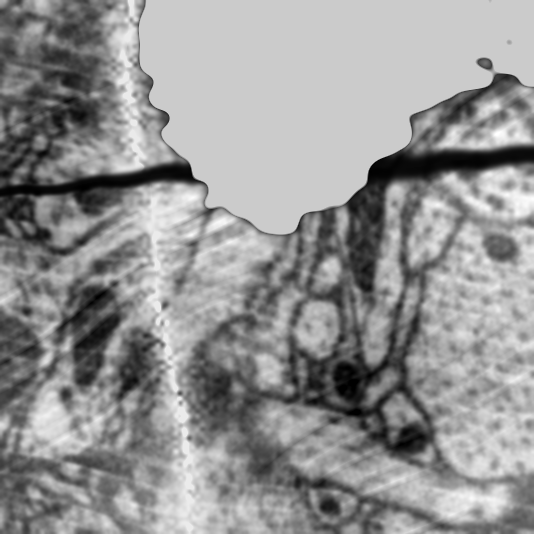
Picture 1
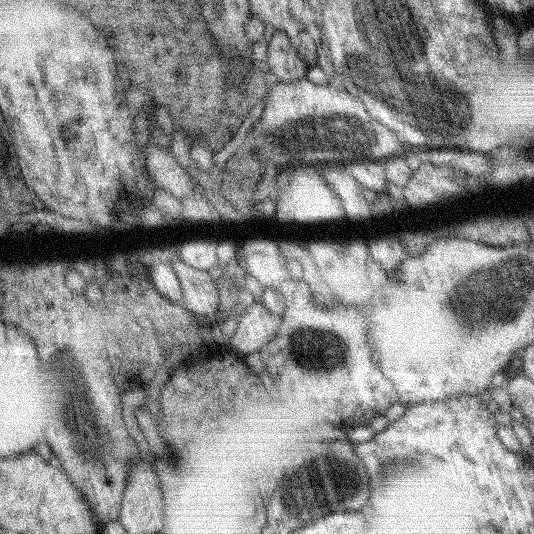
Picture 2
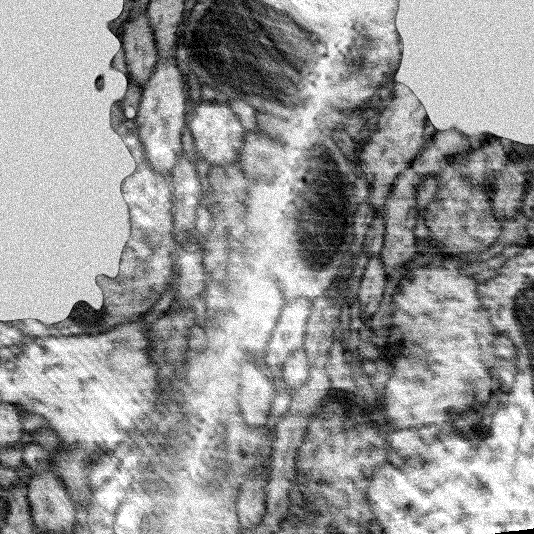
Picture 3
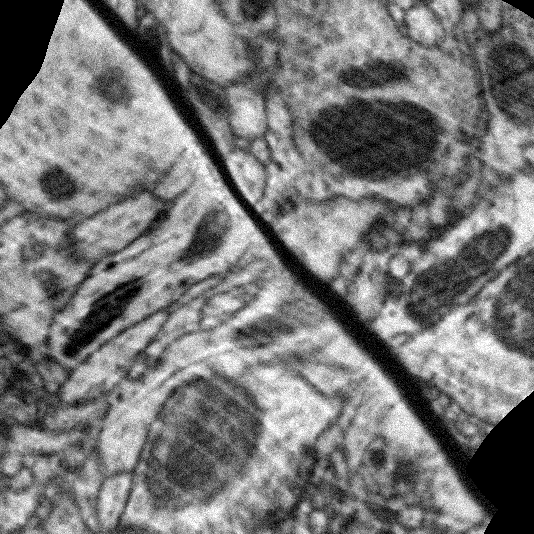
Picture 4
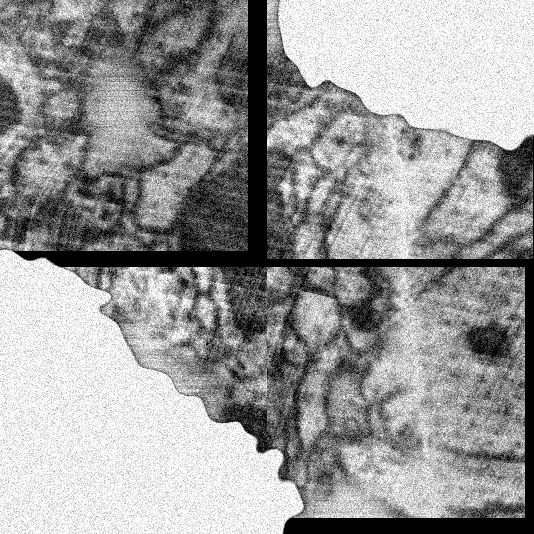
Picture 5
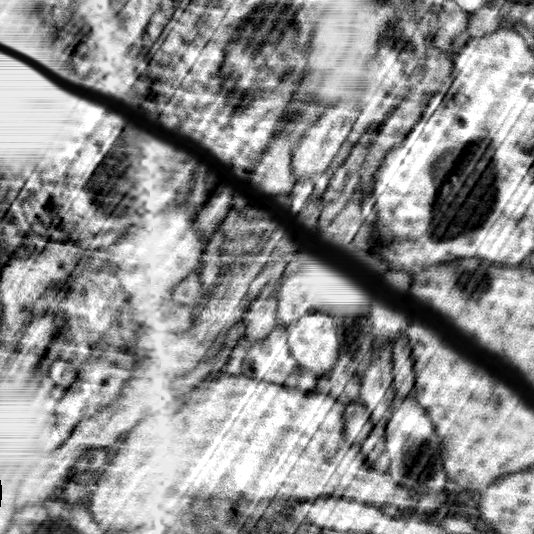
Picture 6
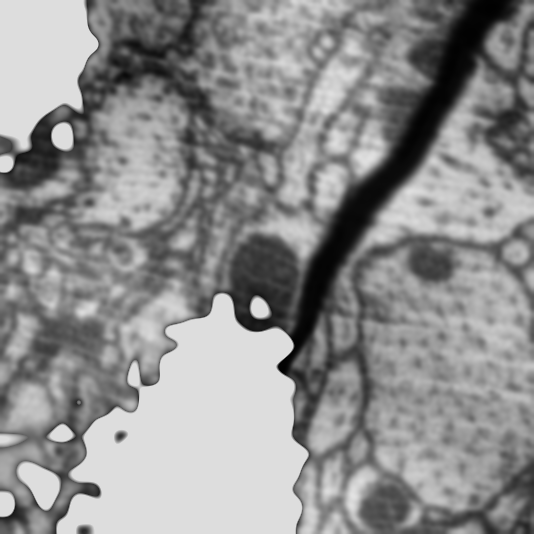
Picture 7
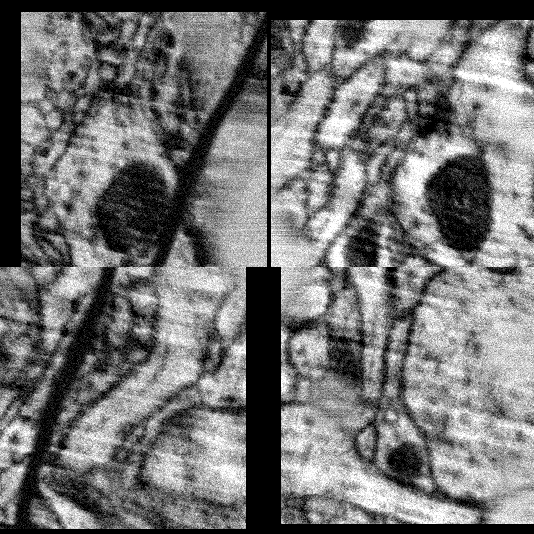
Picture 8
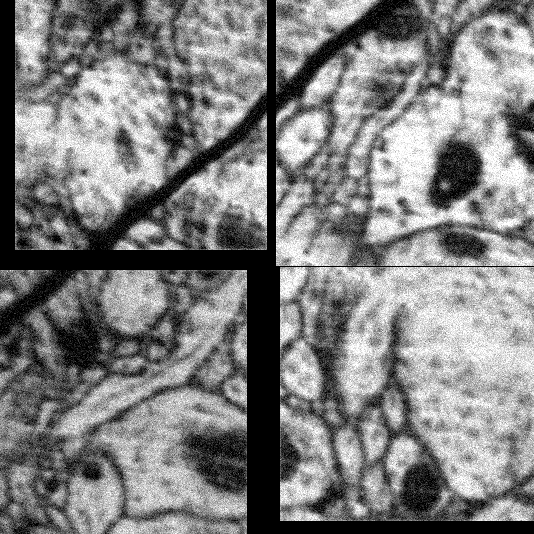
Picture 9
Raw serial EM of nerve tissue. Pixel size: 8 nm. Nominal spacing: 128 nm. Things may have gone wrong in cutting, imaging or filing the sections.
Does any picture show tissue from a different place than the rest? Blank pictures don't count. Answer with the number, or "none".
2

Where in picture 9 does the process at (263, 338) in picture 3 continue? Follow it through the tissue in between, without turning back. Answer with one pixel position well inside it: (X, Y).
(303, 137)

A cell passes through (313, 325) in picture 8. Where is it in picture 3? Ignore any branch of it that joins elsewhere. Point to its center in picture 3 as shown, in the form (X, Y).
(215, 130)

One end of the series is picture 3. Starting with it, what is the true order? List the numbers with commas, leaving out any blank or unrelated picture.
3, 7, 9, 6, 8, 1, 4, 5

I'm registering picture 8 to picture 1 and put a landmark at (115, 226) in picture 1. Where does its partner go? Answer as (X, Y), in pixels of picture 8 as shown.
(140, 253)

